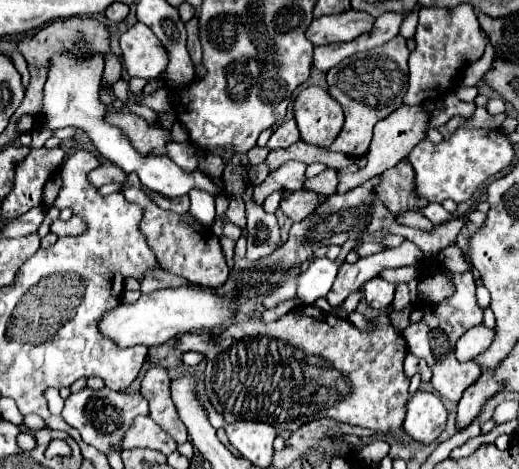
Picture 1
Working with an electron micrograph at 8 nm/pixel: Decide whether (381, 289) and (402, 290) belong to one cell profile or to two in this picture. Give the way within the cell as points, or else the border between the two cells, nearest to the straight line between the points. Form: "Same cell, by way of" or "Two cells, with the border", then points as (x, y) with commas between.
Two cells, with the border (391, 308), (394, 300), (394, 295), (396, 292), (396, 285)

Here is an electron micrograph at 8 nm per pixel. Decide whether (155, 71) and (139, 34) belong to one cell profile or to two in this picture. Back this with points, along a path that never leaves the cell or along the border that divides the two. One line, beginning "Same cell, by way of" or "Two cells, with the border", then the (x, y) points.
Same cell, by way of (153, 52)

